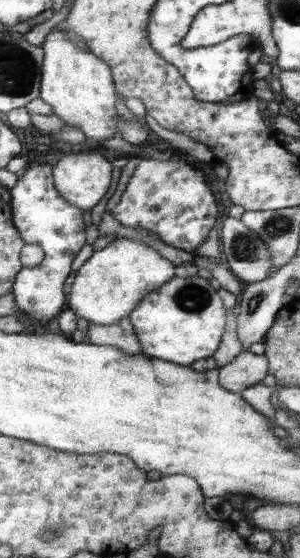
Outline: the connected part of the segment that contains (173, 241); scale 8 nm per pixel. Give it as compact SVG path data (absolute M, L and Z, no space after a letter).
M139 159L126 191L120 202L111 210L111 215L124 226L151 231L165 244L193 254L192 252L207 242L215 222L219 220L219 206L217 206L217 198L213 196L211 186L207 184L205 174L189 166L187 161L183 159L169 159L169 161Z

